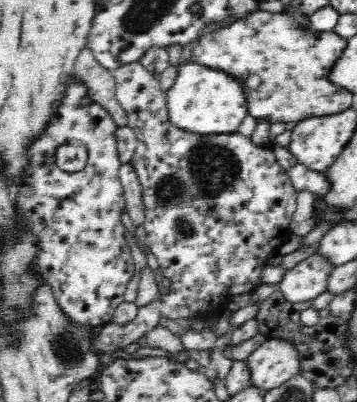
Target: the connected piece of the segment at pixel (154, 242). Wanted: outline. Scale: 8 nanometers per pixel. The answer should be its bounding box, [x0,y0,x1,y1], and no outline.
[91,61,298,355]

